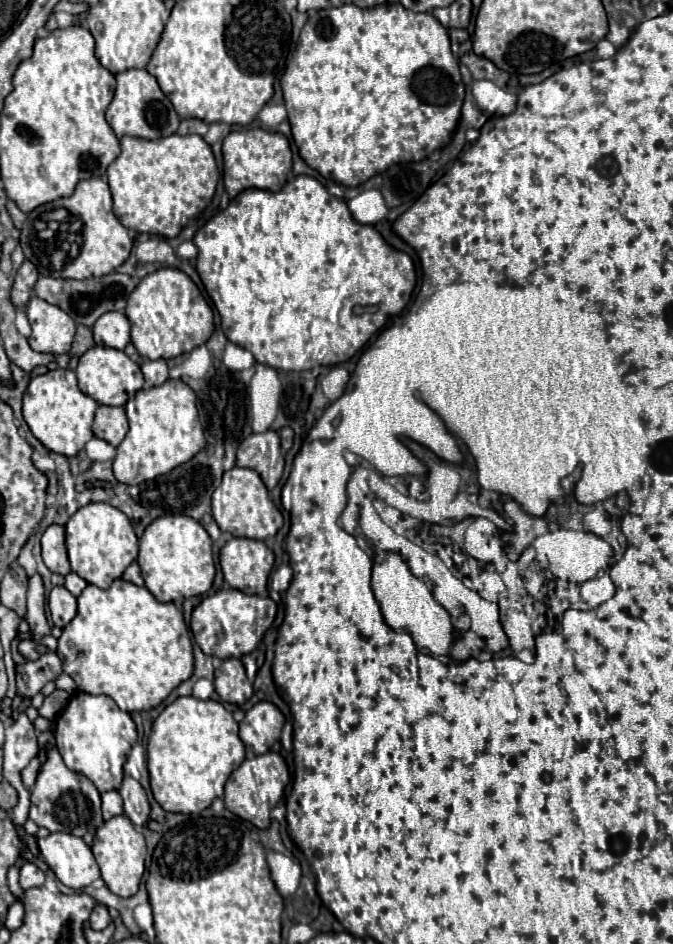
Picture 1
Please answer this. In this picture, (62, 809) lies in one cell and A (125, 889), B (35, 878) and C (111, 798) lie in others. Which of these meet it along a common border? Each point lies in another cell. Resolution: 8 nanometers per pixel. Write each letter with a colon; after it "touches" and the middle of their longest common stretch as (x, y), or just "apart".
A: touches (98, 826)
B: apart
C: touches (100, 808)

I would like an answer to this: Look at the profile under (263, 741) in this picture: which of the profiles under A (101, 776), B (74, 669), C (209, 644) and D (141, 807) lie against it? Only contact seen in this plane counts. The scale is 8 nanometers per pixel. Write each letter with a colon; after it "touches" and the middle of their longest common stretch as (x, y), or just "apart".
A: apart
B: apart
C: apart
D: apart

